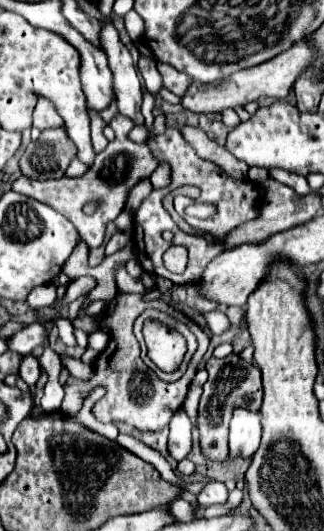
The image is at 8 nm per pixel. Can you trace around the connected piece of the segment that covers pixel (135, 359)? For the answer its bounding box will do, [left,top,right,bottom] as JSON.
[62,294,210,432]

